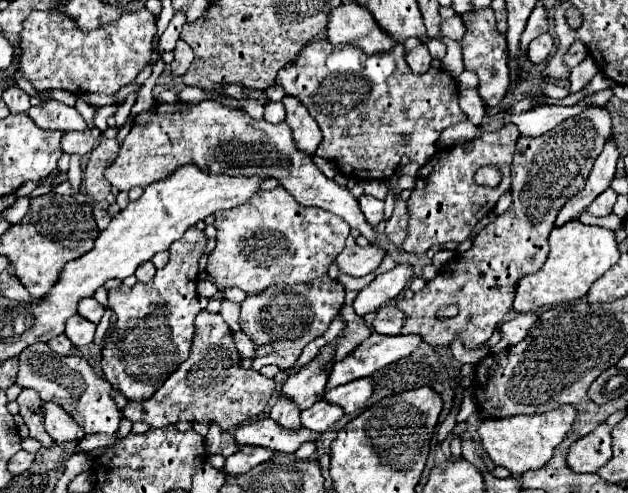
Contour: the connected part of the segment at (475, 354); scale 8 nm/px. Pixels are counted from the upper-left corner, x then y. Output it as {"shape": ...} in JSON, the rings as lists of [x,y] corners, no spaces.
{"shape":[[[456,340],[456,342],[450,346],[450,352],[452,352],[452,356],[462,364],[477,365],[478,362],[480,362],[480,358],[486,357],[486,354],[489,354],[490,350],[488,347],[466,349],[460,340]]]}

